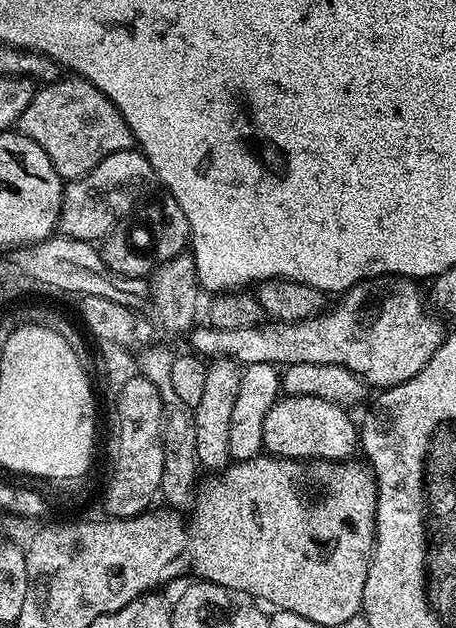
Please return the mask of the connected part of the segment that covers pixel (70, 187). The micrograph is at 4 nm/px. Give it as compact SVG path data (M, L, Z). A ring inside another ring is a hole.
M134 148L123 152L111 152L91 172L81 178L64 183L61 192L61 211L57 217L57 230L64 237L80 242L100 243L118 229L117 221L125 218L133 210L133 205L141 198L145 185L154 181L155 175L147 156Z

